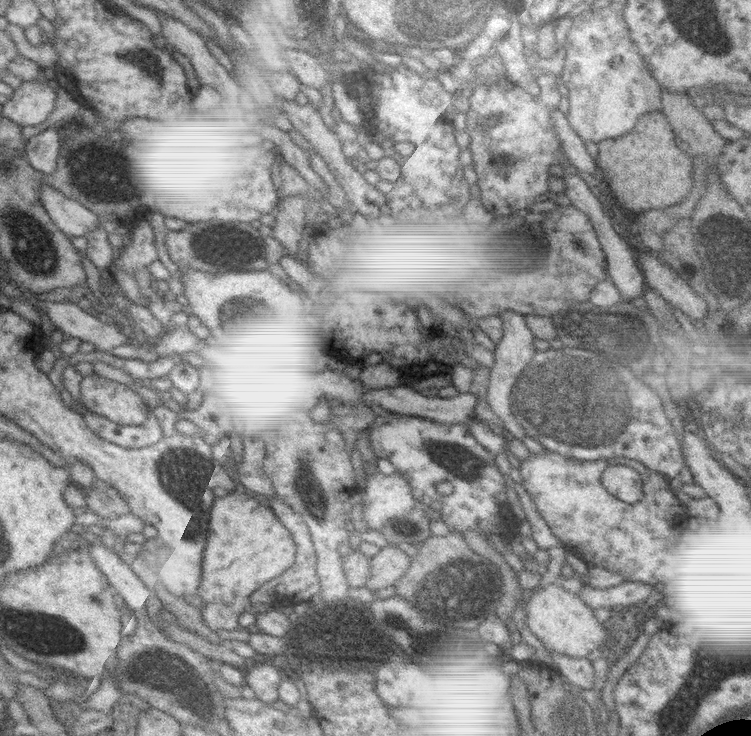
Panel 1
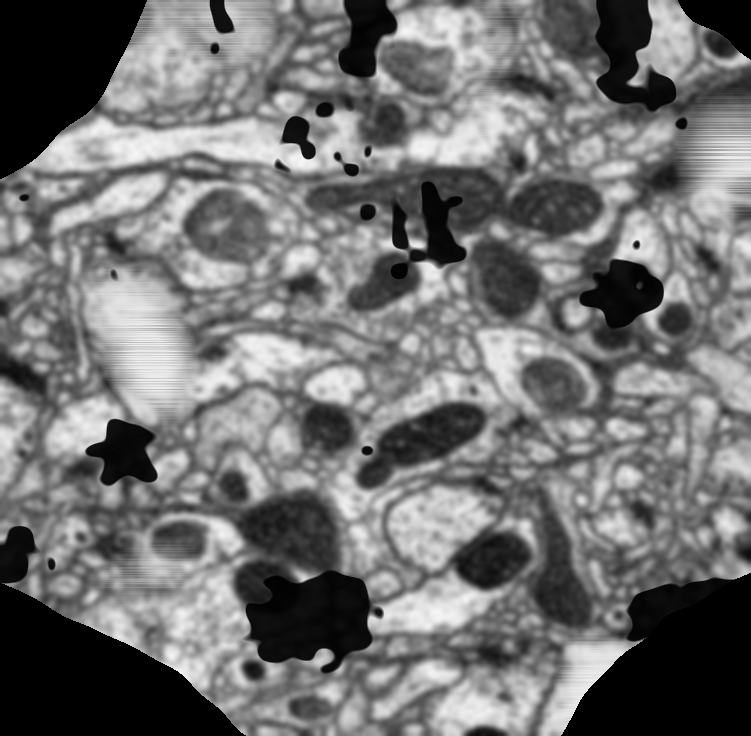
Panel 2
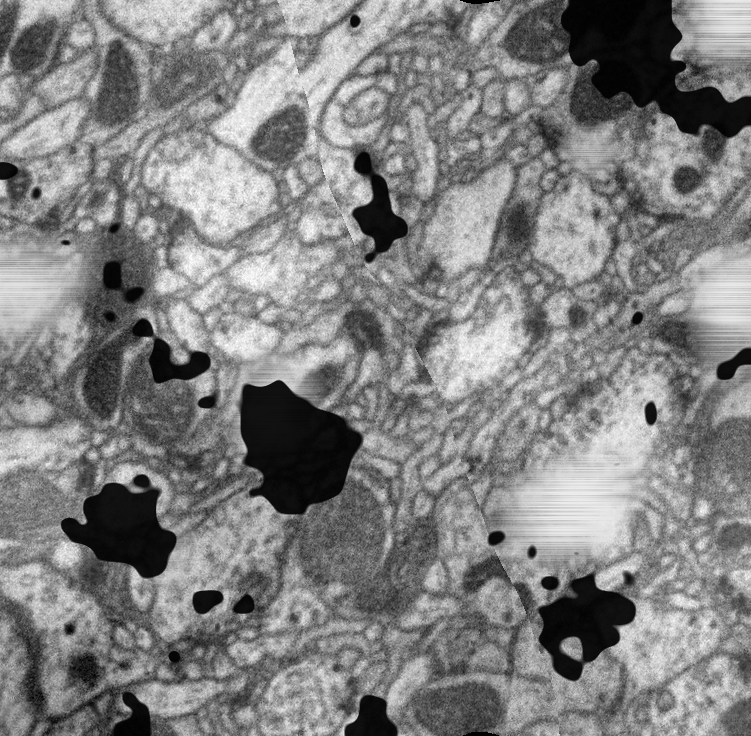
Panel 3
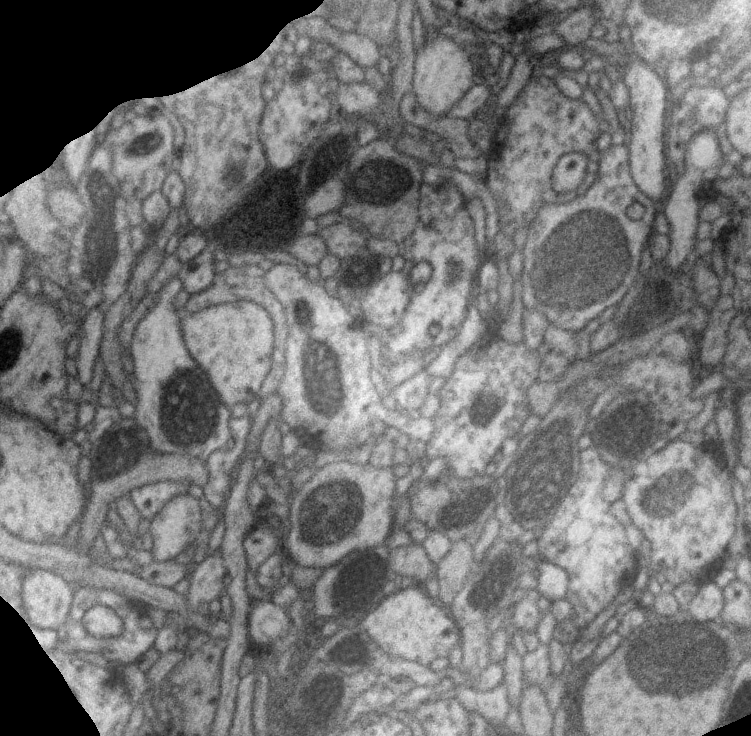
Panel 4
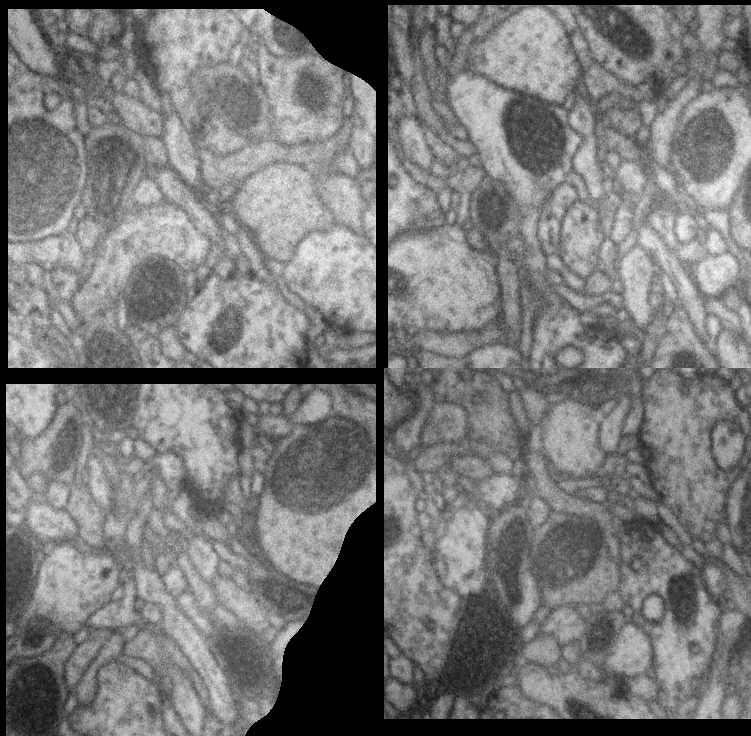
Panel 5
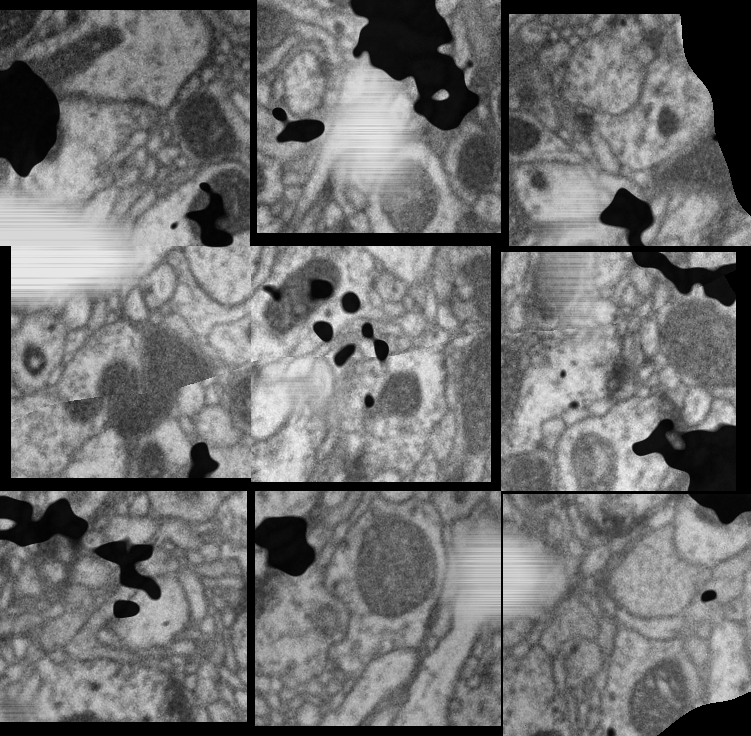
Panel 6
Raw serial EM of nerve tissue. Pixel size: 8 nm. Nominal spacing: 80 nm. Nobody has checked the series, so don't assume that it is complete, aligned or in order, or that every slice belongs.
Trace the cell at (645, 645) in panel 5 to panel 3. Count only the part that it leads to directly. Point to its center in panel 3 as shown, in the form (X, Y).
(240, 338)

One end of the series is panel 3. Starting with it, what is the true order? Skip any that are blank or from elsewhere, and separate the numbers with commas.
3, 1, 5, 4, 6, 2

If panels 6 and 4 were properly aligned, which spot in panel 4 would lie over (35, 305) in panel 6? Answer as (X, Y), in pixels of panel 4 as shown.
(118, 181)

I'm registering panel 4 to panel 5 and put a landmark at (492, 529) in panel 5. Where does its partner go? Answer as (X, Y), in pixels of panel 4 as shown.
(324, 121)

